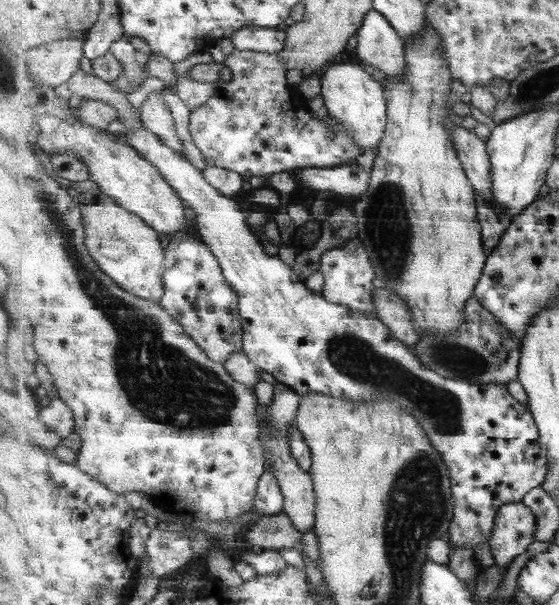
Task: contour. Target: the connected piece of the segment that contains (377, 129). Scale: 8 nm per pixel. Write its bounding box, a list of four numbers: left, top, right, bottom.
[320,60,388,152]

